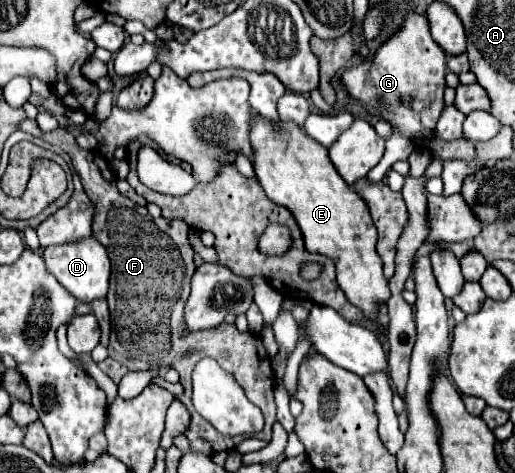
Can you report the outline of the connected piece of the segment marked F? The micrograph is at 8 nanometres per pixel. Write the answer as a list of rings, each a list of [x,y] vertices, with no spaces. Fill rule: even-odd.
[[[58,126],[56,130],[46,132],[44,140],[60,146],[72,158],[82,186],[94,204],[92,236],[96,236],[96,240],[106,246],[112,260],[110,290],[106,296],[112,316],[108,356],[124,364],[128,370],[174,368],[180,374],[184,392],[178,394],[178,400],[190,412],[190,424],[184,434],[190,442],[190,448],[194,452],[204,452],[206,456],[214,456],[222,450],[232,450],[242,442],[242,436],[230,438],[218,434],[212,424],[208,424],[208,420],[198,416],[192,408],[190,374],[202,358],[214,358],[244,388],[244,394],[252,398],[252,404],[262,410],[266,424],[264,430],[256,434],[256,438],[268,442],[272,436],[272,424],[276,422],[276,404],[274,372],[262,338],[252,332],[240,332],[226,322],[200,332],[188,332],[188,326],[184,324],[184,304],[190,292],[192,272],[196,270],[194,250],[188,244],[188,226],[184,220],[152,218],[146,208],[124,198],[116,188],[116,176],[110,170],[108,160],[96,150],[80,148],[66,128]]]

